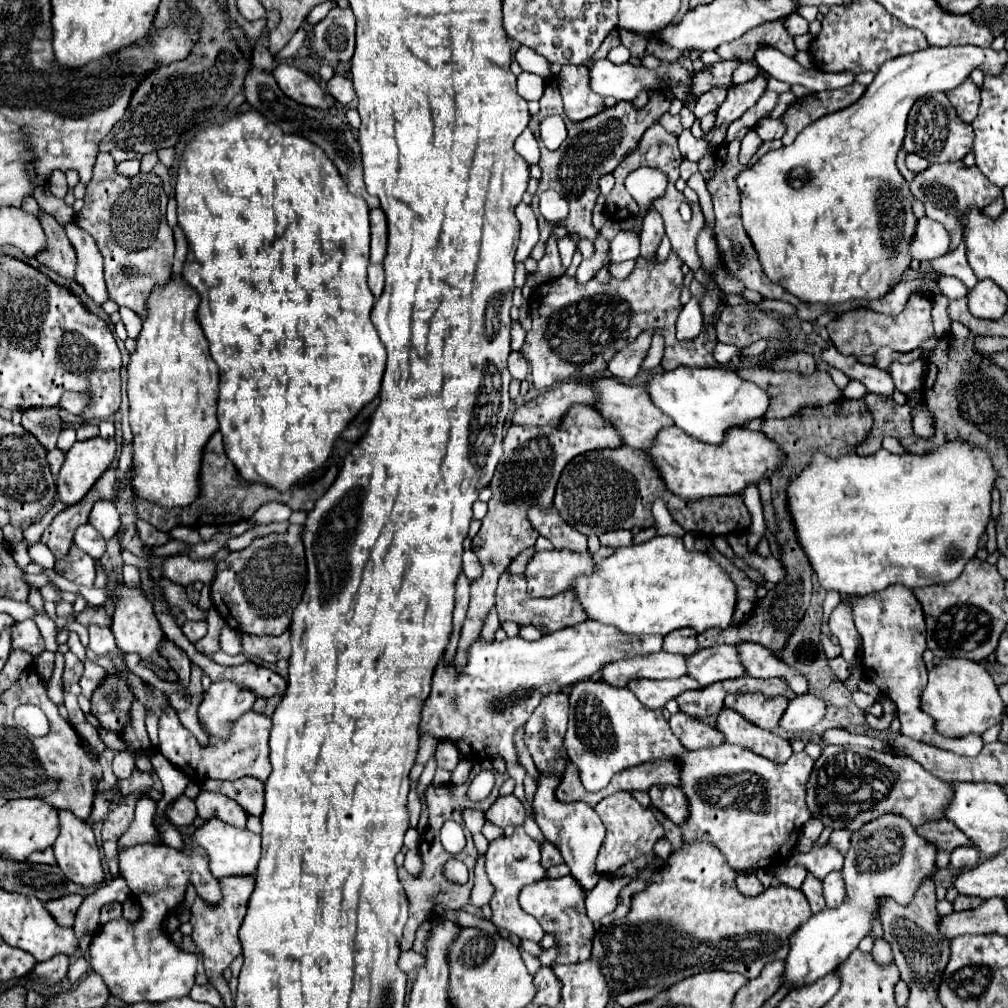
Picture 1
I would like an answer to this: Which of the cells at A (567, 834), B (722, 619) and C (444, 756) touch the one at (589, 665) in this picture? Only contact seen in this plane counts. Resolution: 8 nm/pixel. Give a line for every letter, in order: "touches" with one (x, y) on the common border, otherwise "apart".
A: touches (533, 808)
B: touches (623, 631)
C: touches (455, 747)

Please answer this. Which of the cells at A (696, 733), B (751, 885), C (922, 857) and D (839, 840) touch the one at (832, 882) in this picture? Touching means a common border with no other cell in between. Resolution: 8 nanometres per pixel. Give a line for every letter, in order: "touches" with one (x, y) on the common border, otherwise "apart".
A: apart
B: apart
C: touches (843, 882)
D: apart

